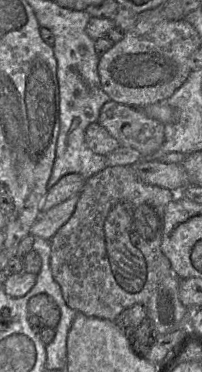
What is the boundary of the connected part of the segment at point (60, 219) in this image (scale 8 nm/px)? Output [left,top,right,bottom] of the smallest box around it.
[29,194,79,241]

